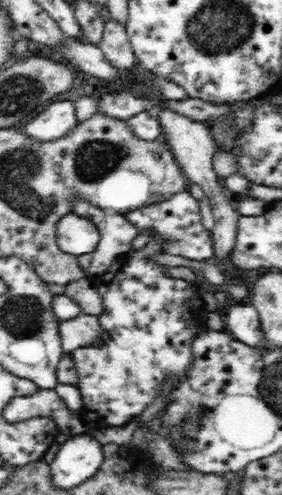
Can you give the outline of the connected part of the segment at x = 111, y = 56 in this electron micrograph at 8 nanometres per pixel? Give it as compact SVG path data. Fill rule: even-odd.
M115 19L104 23L103 38L98 44L107 60L117 68L131 69L136 56L128 39L126 27Z

